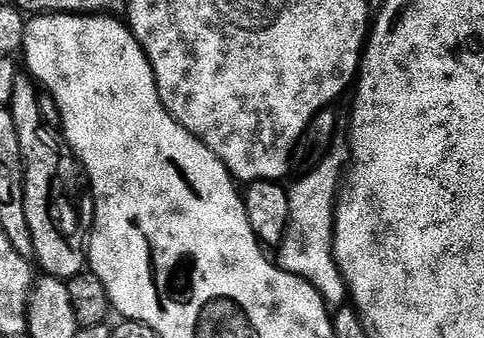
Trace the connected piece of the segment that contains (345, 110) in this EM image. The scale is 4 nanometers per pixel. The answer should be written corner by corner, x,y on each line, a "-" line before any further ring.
344,102
337,103
334,108
336,116
335,134
331,147
288,191
290,200
290,216
283,240
276,252
277,265
310,282
323,298
330,312
339,311
347,301
347,284
340,274
332,253
333,226
335,224
335,206
339,197
339,187
345,166
351,157
349,136
351,133
351,107

